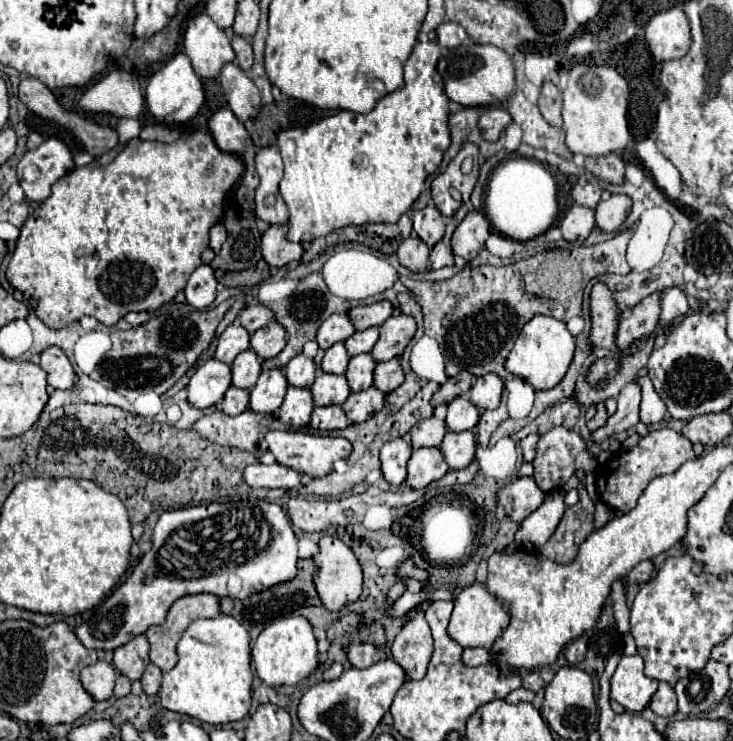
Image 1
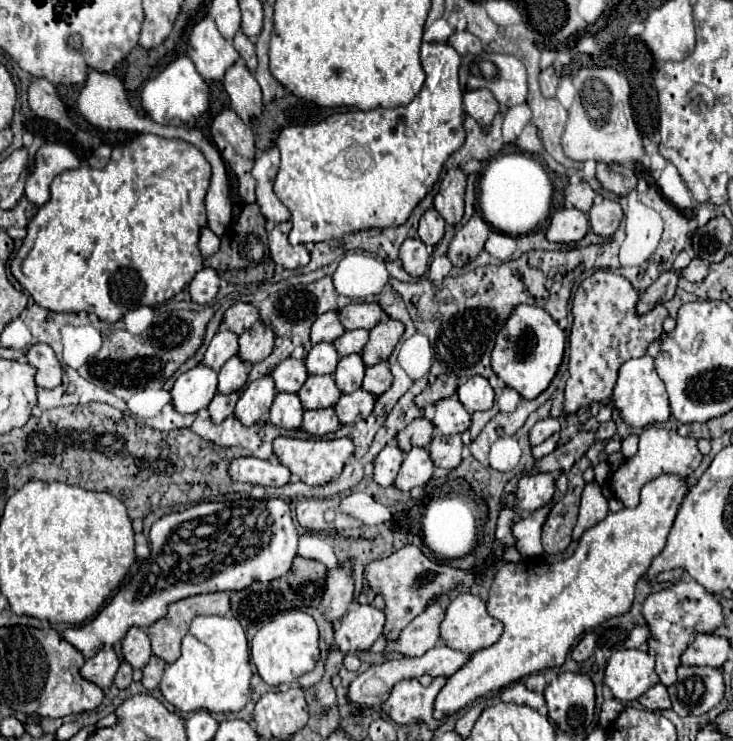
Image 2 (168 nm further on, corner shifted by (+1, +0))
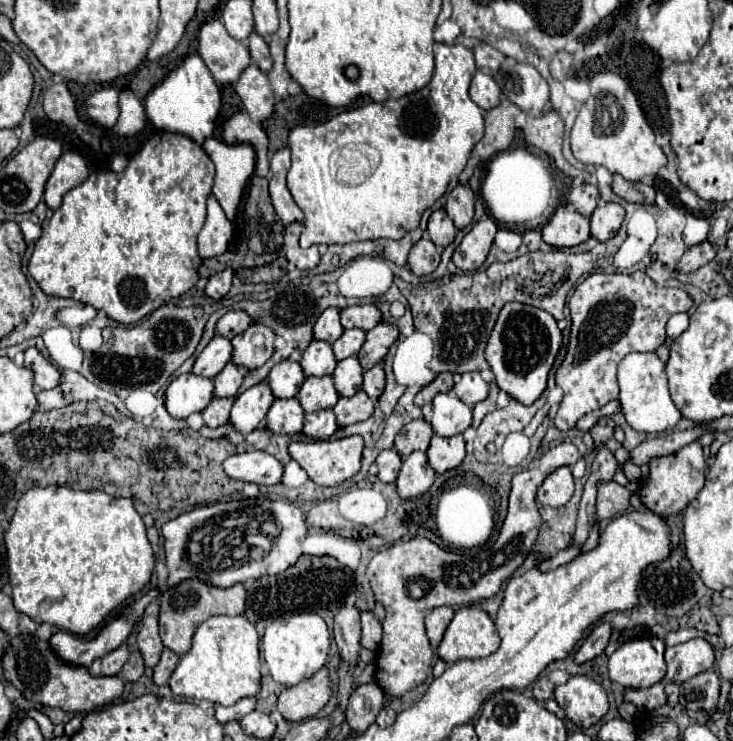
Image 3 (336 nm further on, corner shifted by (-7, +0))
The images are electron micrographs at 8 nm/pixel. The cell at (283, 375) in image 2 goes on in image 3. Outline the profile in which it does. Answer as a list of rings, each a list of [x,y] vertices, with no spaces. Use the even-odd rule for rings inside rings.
[[[284,360],[270,370],[268,380],[270,380],[268,384],[272,388],[272,394],[276,398],[292,398],[292,396],[298,394],[306,376],[304,376],[304,370],[302,370],[300,362]]]

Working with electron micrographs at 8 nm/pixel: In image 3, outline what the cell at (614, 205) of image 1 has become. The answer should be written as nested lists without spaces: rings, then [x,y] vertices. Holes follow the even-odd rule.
[[[604,202],[600,204],[592,218],[590,218],[590,230],[592,230],[592,236],[600,242],[606,242],[610,240],[612,236],[616,236],[620,224],[624,222],[624,208],[616,202]]]

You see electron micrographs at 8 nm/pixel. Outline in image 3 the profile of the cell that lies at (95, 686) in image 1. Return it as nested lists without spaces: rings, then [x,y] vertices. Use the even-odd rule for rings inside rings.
[[[120,646],[112,652],[108,652],[104,658],[100,658],[93,662],[88,668],[92,676],[116,676],[120,672],[120,668],[124,666],[124,662],[128,660],[128,646]]]

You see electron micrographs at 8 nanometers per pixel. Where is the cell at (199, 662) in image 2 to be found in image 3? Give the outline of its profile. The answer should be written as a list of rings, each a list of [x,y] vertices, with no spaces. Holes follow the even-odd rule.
[[[210,616],[194,634],[192,648],[170,676],[168,686],[176,696],[232,706],[260,692],[260,656],[256,628],[244,616]]]

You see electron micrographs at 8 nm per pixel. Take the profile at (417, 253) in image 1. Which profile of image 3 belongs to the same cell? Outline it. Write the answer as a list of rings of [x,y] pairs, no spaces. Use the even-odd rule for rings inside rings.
[[[424,234],[410,250],[408,254],[408,268],[416,274],[416,276],[426,276],[432,274],[440,264],[440,252],[438,248],[432,244],[432,240],[428,238],[428,234]]]

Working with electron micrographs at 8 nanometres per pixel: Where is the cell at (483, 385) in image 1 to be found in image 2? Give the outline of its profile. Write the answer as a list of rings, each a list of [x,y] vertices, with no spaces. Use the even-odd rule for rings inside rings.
[[[482,376],[468,378],[462,386],[458,386],[456,394],[468,412],[488,410],[494,404],[494,390],[490,388],[488,380]]]

